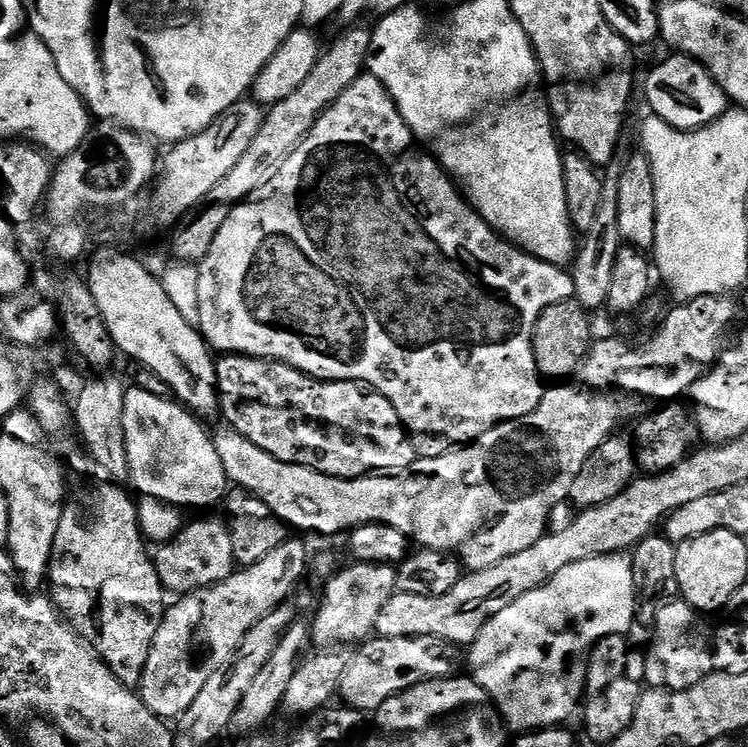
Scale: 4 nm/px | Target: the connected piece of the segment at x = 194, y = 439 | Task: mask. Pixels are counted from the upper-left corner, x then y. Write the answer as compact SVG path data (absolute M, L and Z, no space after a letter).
M132 387L124 394L123 426L130 484L160 503L141 503L138 508L140 531L155 542L167 542L180 531L182 519L176 508L211 509L208 508L211 504L225 499L224 484L229 483L210 432L208 436L207 430L196 421L199 419L183 404L165 396Z

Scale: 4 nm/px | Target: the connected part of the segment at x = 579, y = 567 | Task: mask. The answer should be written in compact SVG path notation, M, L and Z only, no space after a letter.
M611 552L605 556L591 556L582 562L562 566L562 570L558 570L558 574L554 574L554 578L550 578L542 586L522 594L522 598L510 602L510 606L506 606L506 610L498 610L498 614L494 614L494 618L490 618L486 622L486 626L482 626L478 638L467 649L466 664L472 667L472 672L470 671L471 679L475 680L478 686L482 686L482 690L495 704L496 711L511 727L513 724L514 727L520 728L516 730L539 730L541 728L560 726L568 722L564 720L571 718L572 711L576 707L576 711L581 707L582 697L585 695L588 683L588 653L592 651L592 647L607 636L624 636L628 634L632 624L635 625L636 623L636 595L634 594L634 570L632 569L631 555L624 552Z

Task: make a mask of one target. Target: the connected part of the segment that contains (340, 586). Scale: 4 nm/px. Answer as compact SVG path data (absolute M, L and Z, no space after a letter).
M359 562L349 563L349 568L344 568L337 571L335 574L327 577L326 583L328 584L324 588L324 597L320 600L320 609L316 612L316 621L313 619L311 621L310 627L312 630L312 639L311 643L315 645L317 649L320 650L336 650L341 646L348 646L344 644L352 644L351 646L359 645L361 642L369 639L376 632L376 623L378 622L378 618L382 612L382 606L386 606L386 602L389 598L392 597L393 592L396 591L396 568L390 564L361 564Z

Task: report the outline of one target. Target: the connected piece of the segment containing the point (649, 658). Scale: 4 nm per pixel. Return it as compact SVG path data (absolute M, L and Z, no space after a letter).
M672 600L658 610L652 632L652 645L646 648L646 670L643 683L652 690L681 692L706 678L714 670L710 636L704 633L701 613L691 608L685 600Z

